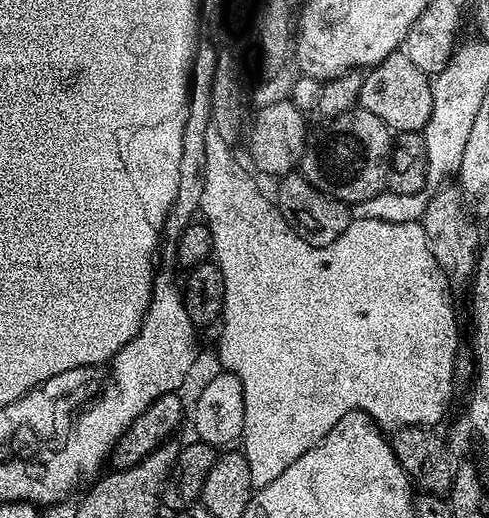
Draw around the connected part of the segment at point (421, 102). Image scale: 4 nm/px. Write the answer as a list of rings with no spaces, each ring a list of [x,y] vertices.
[[[401,51],[390,53],[381,63],[370,66],[363,73],[358,108],[377,115],[396,134],[419,133],[433,111],[432,78],[415,66]]]

